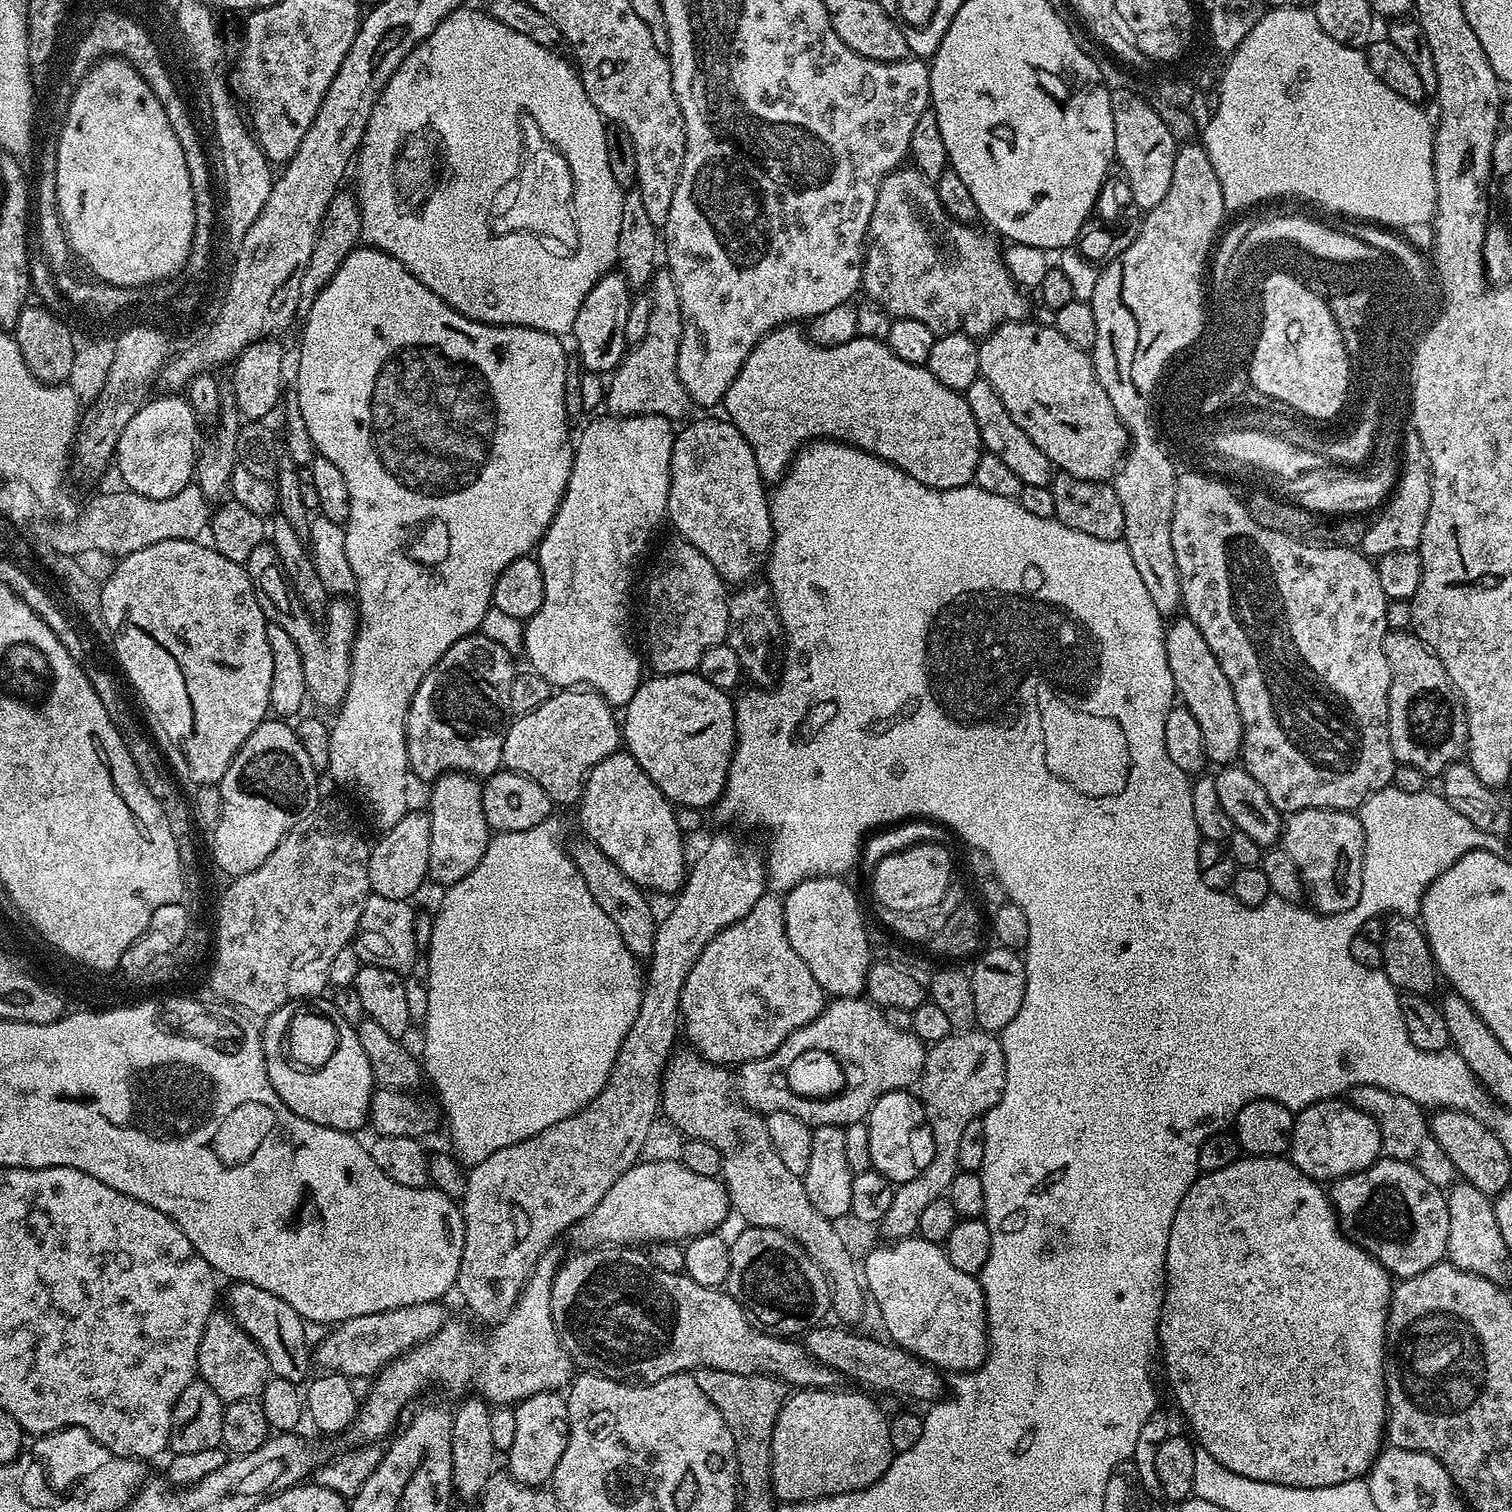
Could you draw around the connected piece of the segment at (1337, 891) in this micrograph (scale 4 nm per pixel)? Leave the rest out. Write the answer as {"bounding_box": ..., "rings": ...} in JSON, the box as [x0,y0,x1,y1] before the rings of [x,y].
{"bounding_box":[1282,808,1364,914],"rings":[[[1311,808],[1291,813],[1282,828],[1282,846],[1294,858],[1317,913],[1342,914],[1360,900],[1364,885],[1364,831],[1359,815],[1343,808]]]}

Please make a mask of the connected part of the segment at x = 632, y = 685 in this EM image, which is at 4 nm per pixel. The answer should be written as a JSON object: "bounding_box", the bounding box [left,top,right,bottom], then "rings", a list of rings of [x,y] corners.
{"bounding_box":[523,414,676,706],"rings":[[[604,414],[601,420],[592,420],[584,429],[580,432],[580,441],[577,442],[576,448],[572,452],[572,469],[570,470],[570,478],[568,479],[568,485],[564,491],[564,497],[562,502],[558,506],[558,510],[554,514],[554,518],[550,522],[548,529],[544,531],[544,537],[538,545],[538,559],[540,561],[540,569],[542,570],[542,582],[544,583],[544,597],[542,598],[542,606],[538,606],[538,614],[534,614],[525,623],[524,626],[524,650],[523,655],[528,656],[531,671],[542,674],[542,678],[546,678],[546,682],[550,682],[557,689],[560,690],[572,690],[577,686],[583,686],[585,689],[593,692],[600,693],[609,704],[613,706],[627,706],[630,702],[630,698],[634,698],[634,694],[640,689],[642,683],[642,675],[640,676],[640,660],[642,664],[642,656],[636,653],[636,648],[632,645],[632,636],[628,633],[628,623],[632,620],[632,583],[636,580],[636,567],[640,564],[640,555],[648,548],[648,543],[652,540],[652,531],[660,524],[660,519],[665,519],[668,510],[668,491],[670,490],[670,462],[672,461],[672,447],[676,441],[676,432],[674,431],[673,421],[667,420],[664,416],[613,416],[611,414]]]}

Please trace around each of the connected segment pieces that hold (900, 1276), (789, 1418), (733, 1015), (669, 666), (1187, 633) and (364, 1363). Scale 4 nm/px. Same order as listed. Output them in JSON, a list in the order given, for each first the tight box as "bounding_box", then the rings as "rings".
[{"bounding_box":[862,1238,988,1374],"rings":[[[905,1238],[895,1242],[881,1243],[881,1248],[876,1248],[865,1260],[862,1260],[862,1279],[866,1285],[866,1292],[869,1297],[876,1299],[880,1307],[880,1316],[884,1319],[884,1328],[888,1331],[887,1339],[895,1344],[897,1348],[905,1348],[911,1352],[917,1360],[925,1361],[937,1369],[948,1374],[959,1374],[961,1372],[975,1372],[982,1366],[982,1362],[988,1356],[988,1308],[984,1305],[984,1291],[979,1279],[970,1274],[962,1274],[962,1270],[954,1270],[950,1258],[945,1254],[943,1247],[929,1240],[919,1238]]]},{"bounding_box":[772,1387,894,1504],"rings":[[[835,1387],[831,1388],[805,1388],[796,1390],[789,1395],[788,1401],[782,1406],[778,1414],[778,1422],[774,1426],[772,1435],[772,1490],[777,1501],[785,1504],[801,1504],[804,1500],[821,1500],[827,1496],[841,1496],[847,1492],[857,1492],[863,1488],[869,1488],[890,1466],[894,1451],[891,1446],[891,1426],[889,1417],[884,1417],[884,1412],[868,1396],[860,1392],[836,1392]]]},{"bounding_box":[680,894,826,1066],"rings":[[[766,894],[762,898],[758,898],[758,902],[754,902],[754,910],[750,910],[750,914],[746,914],[746,918],[734,921],[729,928],[722,930],[711,940],[706,946],[706,950],[702,950],[698,962],[694,962],[680,995],[682,1032],[683,1035],[684,1032],[688,1035],[687,1043],[705,1060],[709,1060],[712,1064],[725,1066],[739,1066],[751,1060],[766,1058],[771,1052],[778,1050],[778,1046],[782,1046],[782,1042],[786,1042],[786,1038],[790,1038],[790,1034],[794,1034],[799,1028],[806,1027],[810,1022],[814,1022],[814,1018],[818,1018],[825,1007],[826,993],[820,989],[818,982],[814,982],[814,974],[810,974],[810,966],[806,966],[806,962],[802,962],[802,958],[798,958],[794,946],[790,946],[790,938],[786,938],[784,901],[776,894]]]},{"bounding_box":[646,538,730,676],"rings":[[[675,538],[676,540],[668,540],[660,548],[660,553],[656,556],[656,565],[652,568],[652,573],[648,576],[648,656],[646,652],[646,660],[652,663],[652,672],[663,674],[665,676],[673,676],[679,672],[696,672],[702,662],[702,654],[706,654],[706,650],[710,650],[714,646],[725,643],[728,639],[728,598],[730,595],[729,585],[718,574],[718,570],[714,570],[714,566],[710,562],[710,558],[706,558],[706,554],[702,554],[702,550],[698,550],[688,540],[683,538]]]},{"bounding_box":[1164,619,1244,766],"rings":[[[1173,619],[1164,633],[1166,658],[1170,662],[1170,674],[1174,678],[1174,686],[1183,707],[1188,708],[1190,714],[1194,714],[1199,728],[1202,729],[1202,742],[1209,761],[1216,766],[1231,765],[1241,759],[1244,750],[1242,714],[1238,714],[1238,702],[1234,702],[1234,690],[1230,690],[1226,674],[1222,674],[1222,666],[1218,666],[1214,650],[1206,646],[1202,630],[1198,630],[1198,626],[1194,626],[1192,620],[1178,619]]]},{"bounding_box":[315,1300,446,1378],"rings":[[[431,1300],[344,1320],[329,1331],[332,1333],[317,1348],[315,1345],[315,1363],[321,1364],[324,1367],[321,1369],[328,1374],[339,1374],[349,1378],[375,1377],[390,1361],[398,1359],[411,1348],[426,1343],[430,1337],[438,1334],[438,1330],[442,1330],[446,1322],[442,1305],[440,1300]]]}]

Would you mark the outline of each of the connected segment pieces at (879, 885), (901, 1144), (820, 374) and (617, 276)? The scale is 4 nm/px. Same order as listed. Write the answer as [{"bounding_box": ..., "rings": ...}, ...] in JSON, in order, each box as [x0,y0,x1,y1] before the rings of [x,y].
[{"bounding_box":[872,844,953,912],"rings":[[[916,844],[913,848],[892,852],[889,856],[882,857],[872,872],[872,892],[876,895],[877,902],[881,904],[881,909],[889,912],[913,912],[938,906],[938,902],[942,902],[942,898],[953,884],[952,856],[940,844]]]},{"bounding_box":[866,1091,934,1186],"rings":[[[911,1091],[882,1094],[866,1117],[870,1130],[870,1162],[893,1184],[899,1186],[918,1178],[934,1158],[934,1138],[924,1113],[924,1103]]]},{"bounding_box":[722,323,982,490],"rings":[[[791,323],[766,333],[746,358],[742,370],[738,370],[722,401],[727,419],[754,450],[754,462],[758,462],[765,482],[783,480],[803,445],[831,438],[890,462],[928,488],[950,490],[973,483],[982,445],[978,422],[974,422],[974,414],[970,414],[970,406],[961,393],[942,386],[927,366],[902,362],[883,340],[858,334],[850,342],[817,344],[800,328],[803,327]]]},{"bounding_box":[570,270,633,374],"rings":[[[619,270],[605,274],[596,283],[594,290],[586,294],[586,302],[578,306],[578,318],[574,318],[574,326],[570,333],[571,339],[576,339],[576,352],[580,355],[580,368],[583,371],[599,374],[615,372],[629,347],[626,342],[626,318],[630,314],[633,299],[633,289]]]}]

